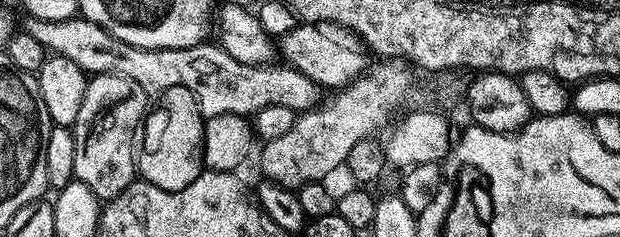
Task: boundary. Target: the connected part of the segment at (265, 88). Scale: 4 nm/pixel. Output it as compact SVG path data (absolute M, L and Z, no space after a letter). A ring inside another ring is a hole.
M77 16L61 22L33 21L30 26L45 51L66 56L74 60L89 75L121 74L138 84L150 96L159 96L164 90L181 85L188 88L197 100L205 119L219 114L243 114L254 116L262 108L282 104L297 112L307 112L321 105L322 88L310 76L292 69L287 64L274 68L273 65L251 66L234 60L219 45L201 44L177 50L139 50L137 46L118 40L90 19Z

